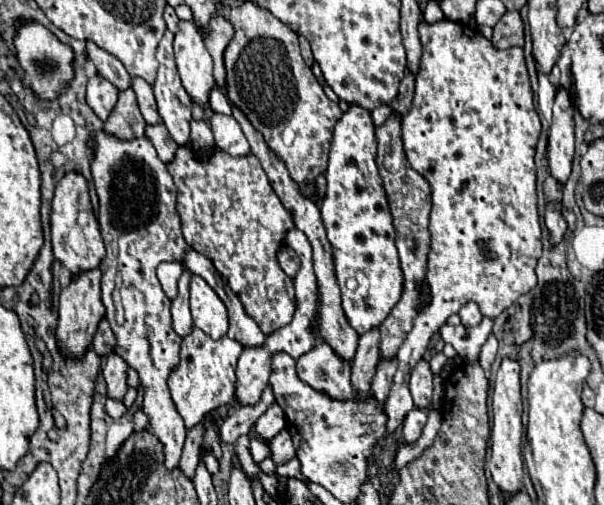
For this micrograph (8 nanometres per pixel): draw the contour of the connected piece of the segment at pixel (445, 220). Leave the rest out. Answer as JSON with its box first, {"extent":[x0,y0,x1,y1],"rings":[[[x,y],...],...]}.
{"extent":[386,20,542,432],"rings":[[[442,20],[436,24],[426,24],[420,22],[420,40],[422,40],[422,62],[420,62],[420,72],[416,76],[416,92],[414,92],[414,102],[410,112],[406,114],[406,118],[402,120],[402,140],[404,140],[404,150],[408,156],[410,166],[424,176],[424,180],[430,184],[432,190],[432,210],[430,210],[430,256],[428,256],[428,272],[426,272],[426,280],[430,282],[430,290],[432,290],[432,302],[418,314],[418,320],[414,320],[414,328],[410,330],[410,334],[406,336],[402,348],[398,350],[398,370],[394,376],[394,384],[390,388],[390,396],[386,398],[386,414],[388,414],[388,432],[394,432],[404,416],[414,408],[412,404],[412,396],[408,390],[408,380],[410,380],[410,372],[414,368],[414,364],[418,364],[418,360],[424,356],[430,338],[438,332],[438,328],[446,322],[446,318],[450,314],[456,314],[460,310],[462,304],[466,302],[476,302],[480,306],[480,312],[484,316],[496,318],[500,316],[506,308],[510,308],[510,304],[514,304],[514,300],[522,294],[526,294],[530,288],[534,288],[536,284],[536,262],[542,254],[542,228],[538,222],[538,206],[536,206],[536,168],[534,168],[534,150],[536,150],[536,142],[540,136],[540,118],[536,114],[534,102],[532,102],[532,88],[530,88],[530,80],[528,80],[528,70],[524,64],[524,52],[522,48],[508,48],[508,50],[498,50],[490,44],[490,40],[486,40],[476,28],[466,24],[458,24],[452,20]]]}

